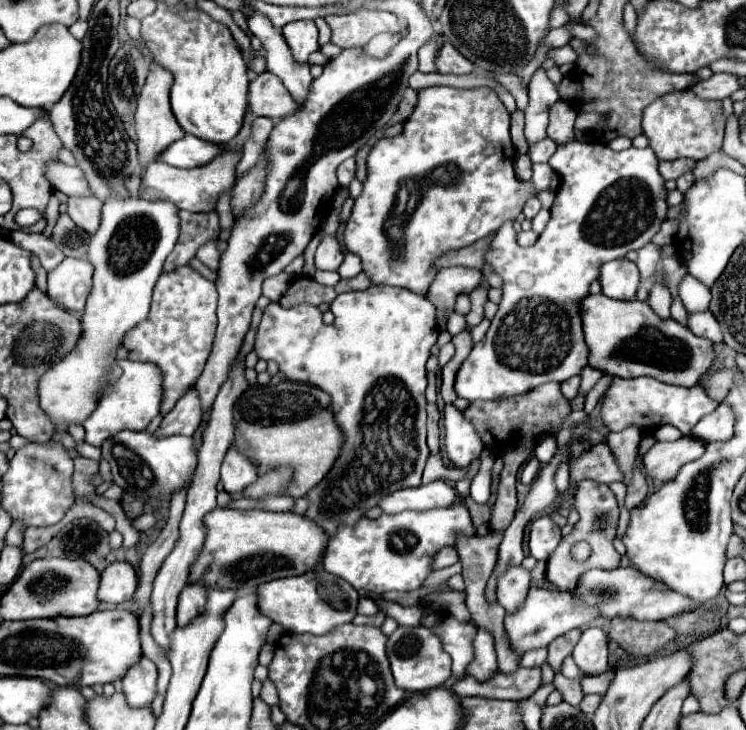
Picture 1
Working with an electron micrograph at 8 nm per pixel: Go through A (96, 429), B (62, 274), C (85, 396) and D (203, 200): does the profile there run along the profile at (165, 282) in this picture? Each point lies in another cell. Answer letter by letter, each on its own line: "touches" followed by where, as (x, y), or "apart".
A: touches (161, 373)
B: apart
C: touches (148, 311)
D: apart

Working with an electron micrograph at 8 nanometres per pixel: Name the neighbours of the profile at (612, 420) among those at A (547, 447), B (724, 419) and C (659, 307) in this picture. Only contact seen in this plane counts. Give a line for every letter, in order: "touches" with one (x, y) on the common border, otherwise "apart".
A: apart
B: touches (703, 417)
C: apart

